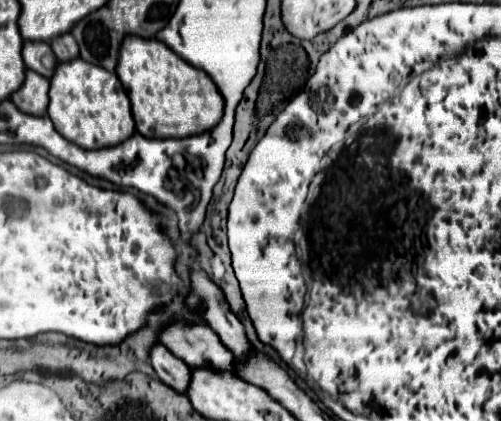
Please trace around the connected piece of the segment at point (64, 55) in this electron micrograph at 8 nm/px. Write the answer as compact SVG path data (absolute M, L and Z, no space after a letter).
M68 32L52 38L50 48L58 60L72 60L74 56L78 56L78 44L74 44L74 38Z

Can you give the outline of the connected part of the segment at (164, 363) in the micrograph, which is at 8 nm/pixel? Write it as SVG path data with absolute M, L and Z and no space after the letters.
M156 344L154 352L150 352L150 364L166 386L174 388L180 394L188 392L192 370L182 360L178 360L172 352L168 352L168 348Z

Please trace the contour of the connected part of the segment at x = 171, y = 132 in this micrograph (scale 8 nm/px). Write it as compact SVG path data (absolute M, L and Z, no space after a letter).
M126 36L120 48L116 74L130 98L136 130L146 138L194 136L210 130L222 118L224 98L210 76L176 56L156 38L146 40L140 36Z

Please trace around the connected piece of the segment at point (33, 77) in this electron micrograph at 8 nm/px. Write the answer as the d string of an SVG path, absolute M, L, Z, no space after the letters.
M26 70L24 84L12 92L10 100L22 110L30 114L42 114L48 104L48 78L40 76L38 72Z

